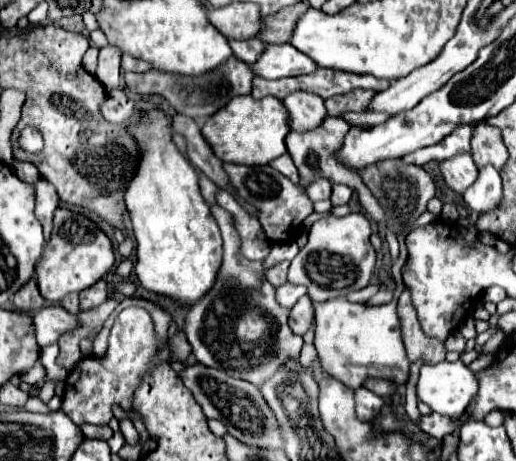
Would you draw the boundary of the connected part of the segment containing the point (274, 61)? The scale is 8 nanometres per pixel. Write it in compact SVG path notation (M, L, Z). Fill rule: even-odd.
M279 44L279 46L267 46L259 60L251 64L253 74L267 78L267 80L277 80L277 78L287 78L287 76L301 76L301 74L311 74L317 70L317 64L293 48L291 44Z

